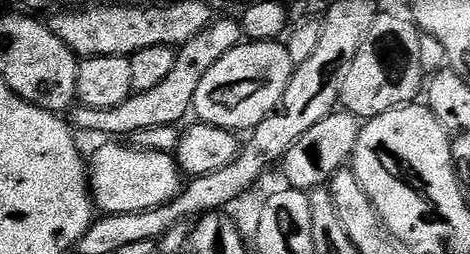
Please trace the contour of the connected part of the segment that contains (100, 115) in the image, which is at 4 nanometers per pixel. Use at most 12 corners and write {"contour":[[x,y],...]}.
{"contour":[[215,19],[177,49],[168,78],[120,106],[69,109],[79,133],[132,138],[177,125],[196,86],[243,39]]}

